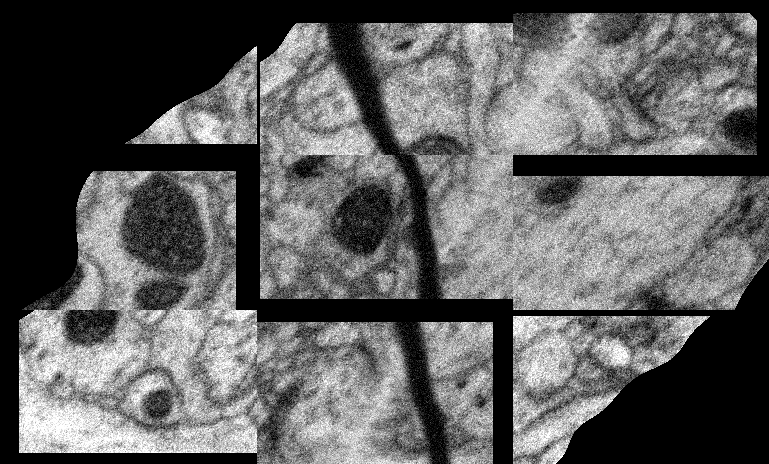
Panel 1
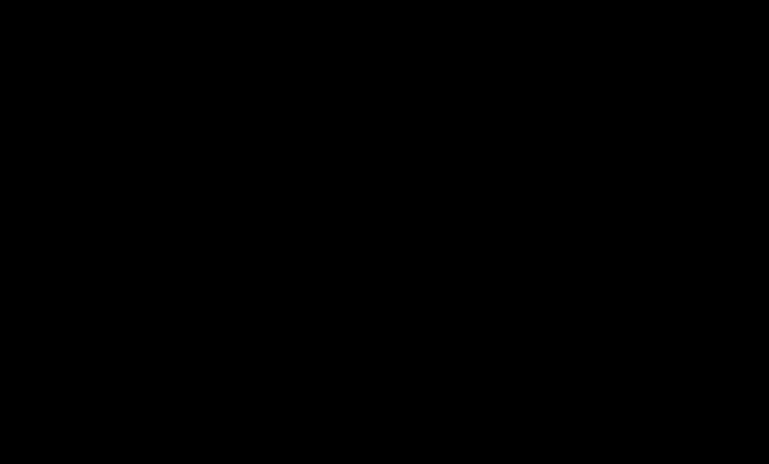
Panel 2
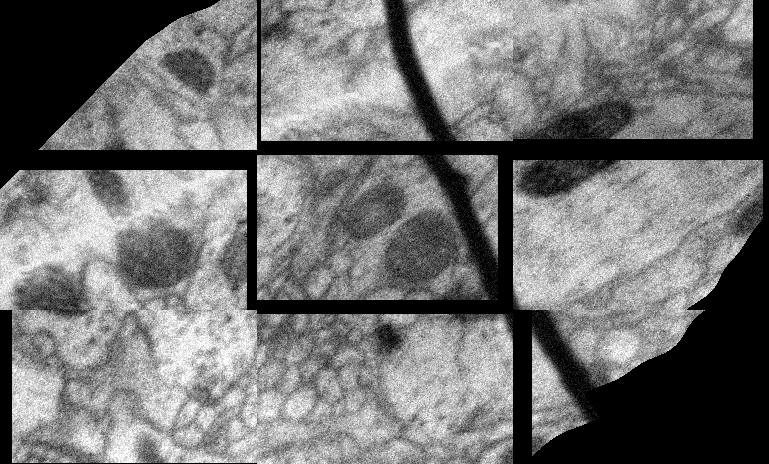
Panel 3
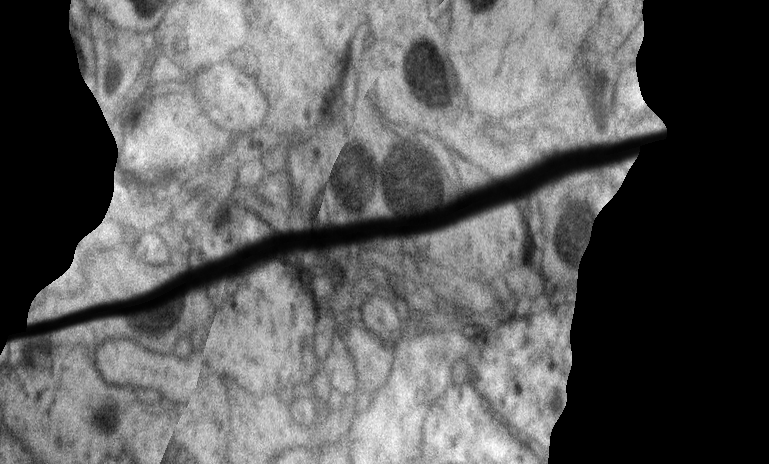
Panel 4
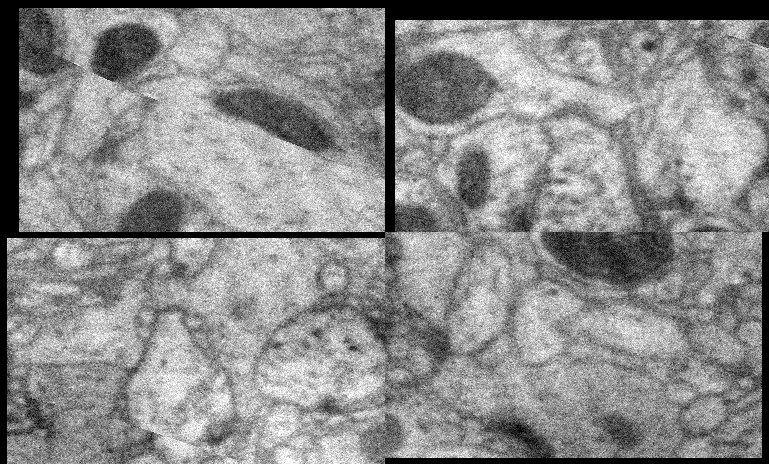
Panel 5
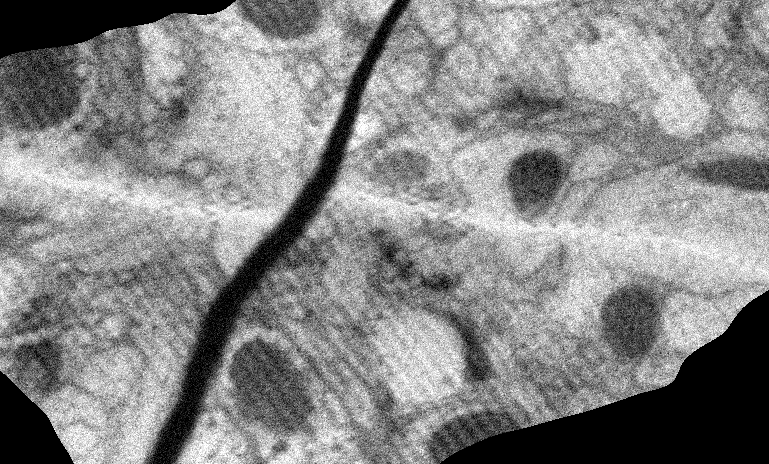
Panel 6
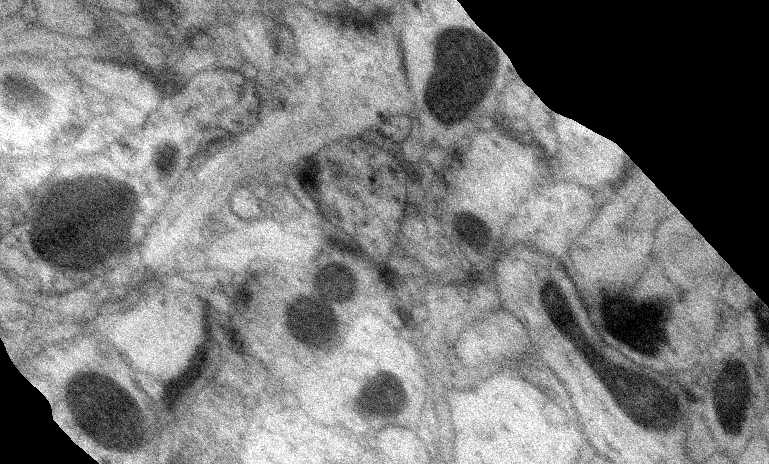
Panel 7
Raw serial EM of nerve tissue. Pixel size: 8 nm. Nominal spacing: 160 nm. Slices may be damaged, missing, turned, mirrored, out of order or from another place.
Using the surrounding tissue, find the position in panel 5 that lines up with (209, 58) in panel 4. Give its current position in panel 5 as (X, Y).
(511, 303)

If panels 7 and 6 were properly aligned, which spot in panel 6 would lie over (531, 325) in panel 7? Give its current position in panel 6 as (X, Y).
(509, 6)

